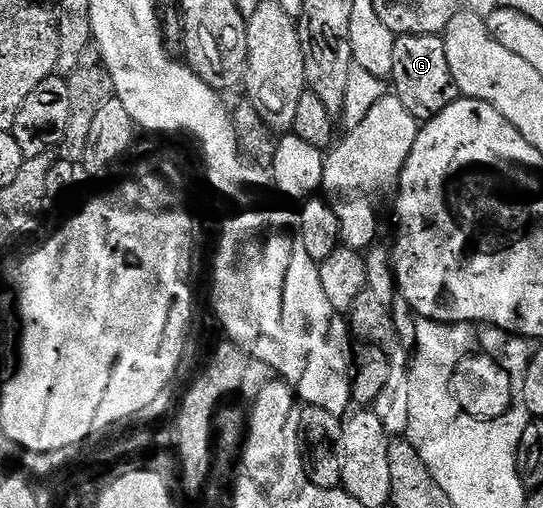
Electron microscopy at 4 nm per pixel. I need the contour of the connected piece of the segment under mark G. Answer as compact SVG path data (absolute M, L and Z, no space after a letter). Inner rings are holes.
M401 34L394 44L394 72L390 79L394 95L418 123L429 122L458 97L446 60L446 48L439 34Z

